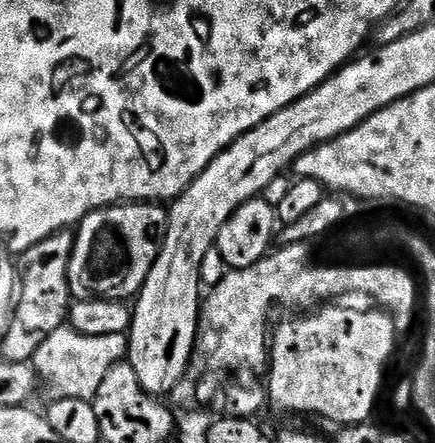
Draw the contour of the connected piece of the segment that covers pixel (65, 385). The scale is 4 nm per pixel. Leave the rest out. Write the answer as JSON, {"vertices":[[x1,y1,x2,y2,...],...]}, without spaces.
{"vertices":[[62,327,54,331,38,347,34,364,39,380,44,381,56,392,57,398,73,397,83,401,91,401,96,396,98,387,102,387,102,379,106,379,106,371,128,355,128,338,123,333,118,335,82,335,71,327]]}

